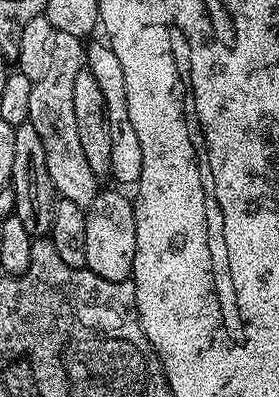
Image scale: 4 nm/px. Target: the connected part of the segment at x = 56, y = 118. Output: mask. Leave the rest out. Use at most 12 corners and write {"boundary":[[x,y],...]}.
{"boundary":[[53,34],[29,94],[56,193],[86,210],[101,180],[85,158],[73,82],[85,44]]}

